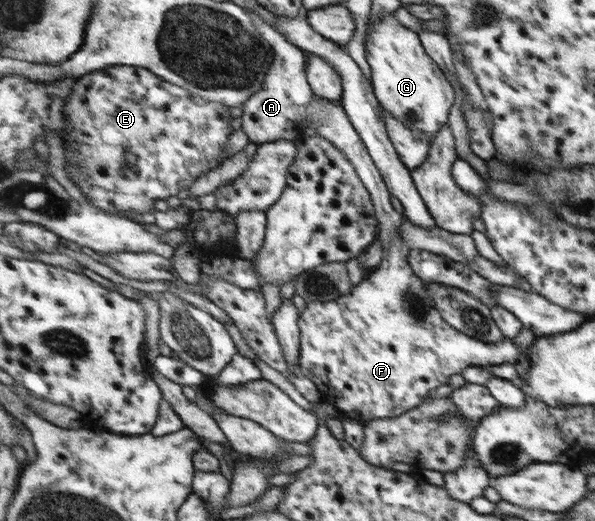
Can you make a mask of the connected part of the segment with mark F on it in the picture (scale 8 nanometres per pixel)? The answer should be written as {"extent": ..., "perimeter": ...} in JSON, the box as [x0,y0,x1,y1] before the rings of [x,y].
{"extent":[299,94,522,426],"perimeter":[[[314,94],[307,107],[307,118],[317,135],[332,141],[357,167],[358,176],[369,190],[377,210],[380,223],[378,239],[382,240],[385,249],[382,265],[368,277],[368,281],[362,281],[348,295],[338,297],[335,301],[307,303],[306,309],[301,313],[299,369],[302,375],[309,377],[319,387],[323,395],[322,401],[348,412],[354,420],[366,426],[369,421],[398,417],[412,408],[417,408],[436,387],[446,385],[452,375],[458,375],[470,366],[493,366],[502,363],[516,365],[522,359],[522,349],[514,343],[513,338],[504,339],[498,344],[478,341],[478,338],[454,329],[454,326],[442,317],[441,311],[434,304],[428,284],[414,273],[413,266],[409,264],[412,249],[400,235],[405,216],[392,207],[390,199],[393,196],[346,108],[340,102]]]}

